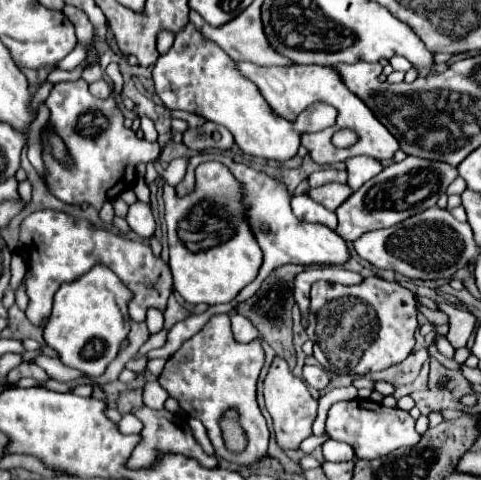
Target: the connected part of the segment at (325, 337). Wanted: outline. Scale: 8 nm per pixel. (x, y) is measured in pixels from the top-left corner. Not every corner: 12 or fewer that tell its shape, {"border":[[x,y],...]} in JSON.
{"border":[[377,276],[315,282],[313,356],[359,376],[403,362],[415,294]]}

